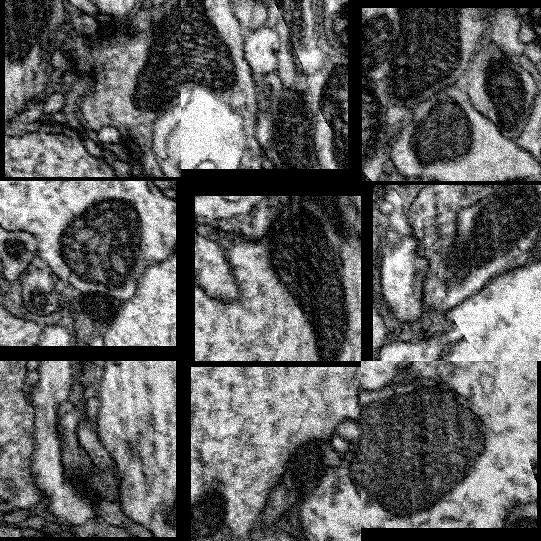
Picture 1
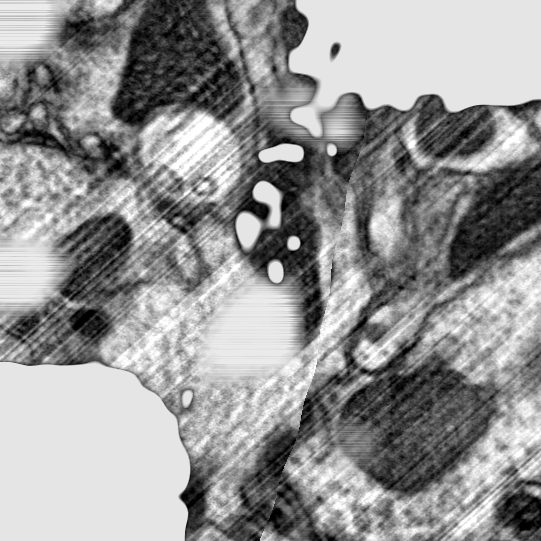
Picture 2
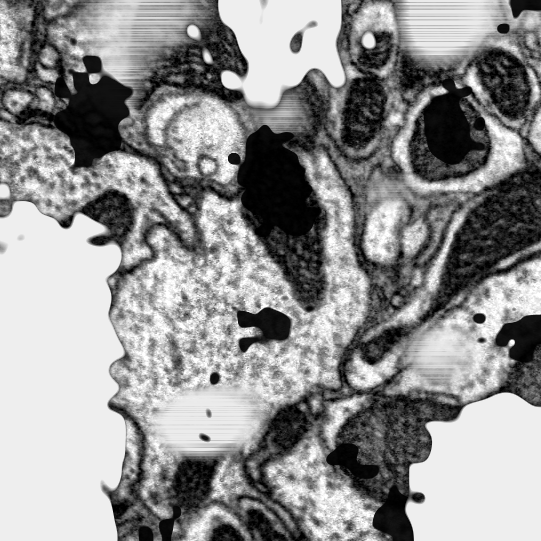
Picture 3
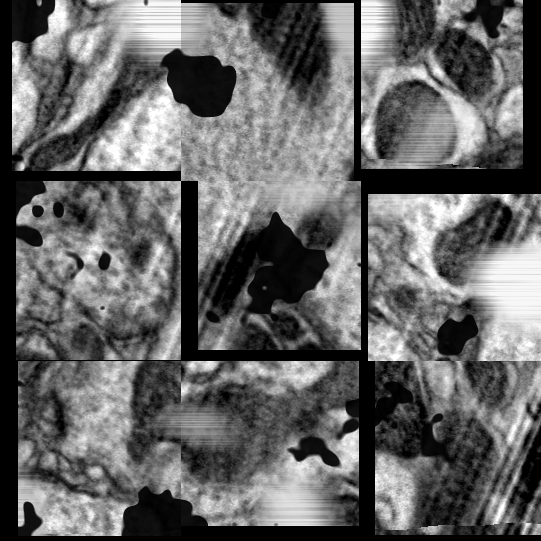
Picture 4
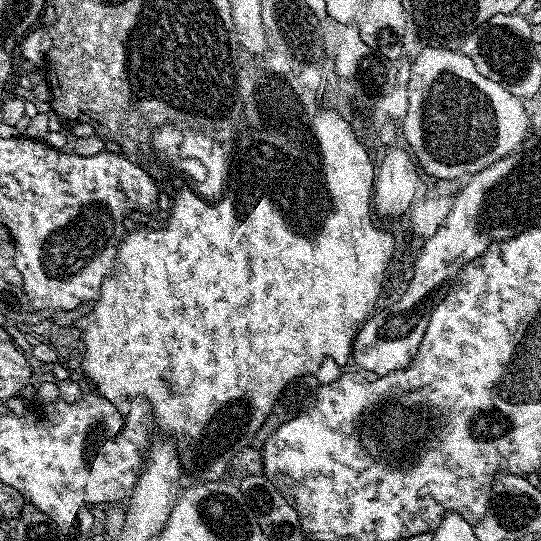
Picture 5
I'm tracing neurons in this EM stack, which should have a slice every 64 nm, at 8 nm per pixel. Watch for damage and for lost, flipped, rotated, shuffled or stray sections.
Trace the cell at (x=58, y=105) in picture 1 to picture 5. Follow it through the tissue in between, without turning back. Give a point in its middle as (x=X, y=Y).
(x=39, y=127)

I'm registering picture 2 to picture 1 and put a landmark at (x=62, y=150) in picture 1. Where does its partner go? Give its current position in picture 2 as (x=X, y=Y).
(x=44, y=159)

